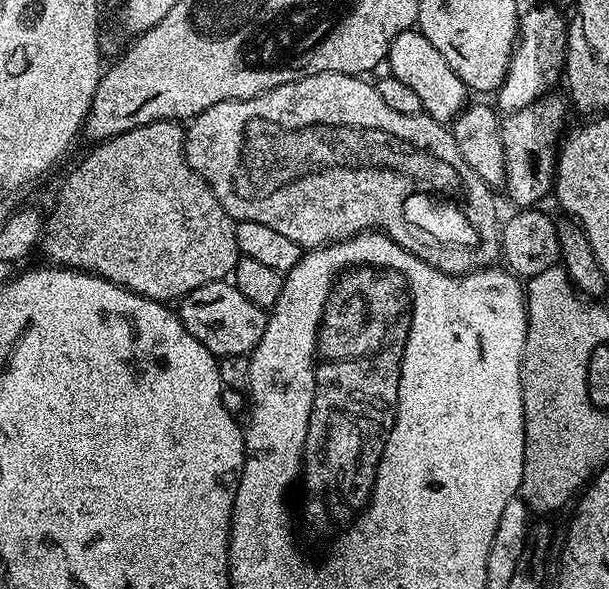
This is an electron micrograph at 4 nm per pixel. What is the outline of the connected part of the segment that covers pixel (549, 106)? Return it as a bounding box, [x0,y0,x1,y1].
[500,96,566,210]

